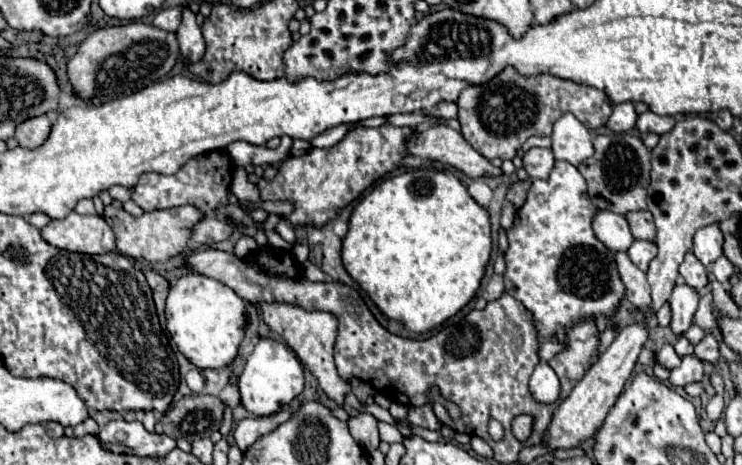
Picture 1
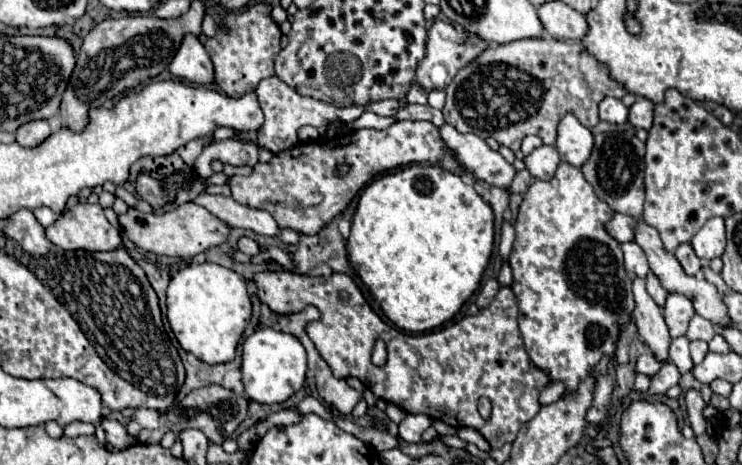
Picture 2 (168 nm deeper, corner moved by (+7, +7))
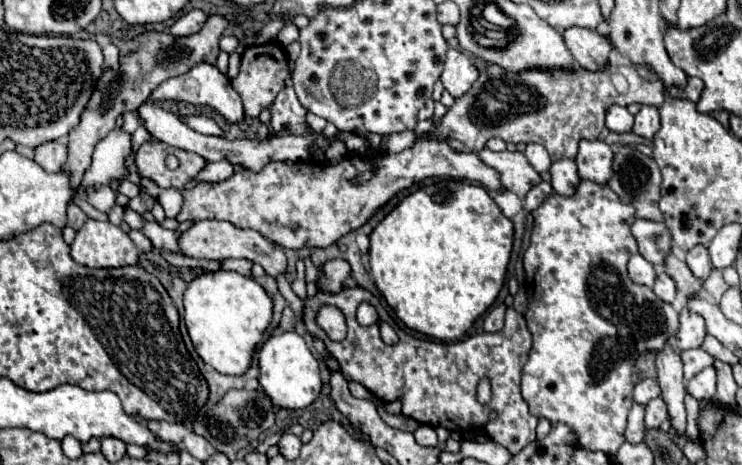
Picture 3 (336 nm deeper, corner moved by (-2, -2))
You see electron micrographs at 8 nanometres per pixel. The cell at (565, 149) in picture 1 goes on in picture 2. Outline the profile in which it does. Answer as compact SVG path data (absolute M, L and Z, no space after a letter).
M567 114L563 122L559 122L555 148L563 162L581 168L589 160L589 154L593 150L593 134L573 114Z

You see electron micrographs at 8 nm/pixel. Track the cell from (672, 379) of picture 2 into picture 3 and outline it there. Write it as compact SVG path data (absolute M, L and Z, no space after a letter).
M662 397L652 399L646 405L646 427L660 427L662 421L666 419L666 415L668 415L668 409L666 409L666 403L662 401Z

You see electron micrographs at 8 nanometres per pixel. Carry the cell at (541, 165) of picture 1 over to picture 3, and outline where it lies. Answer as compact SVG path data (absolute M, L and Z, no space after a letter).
M572 159L554 161L550 167L550 185L558 195L572 195L580 177L576 173L576 163Z

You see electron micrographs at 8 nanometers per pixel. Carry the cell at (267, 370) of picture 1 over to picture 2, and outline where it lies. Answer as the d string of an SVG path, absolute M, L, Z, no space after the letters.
M259 328L243 342L243 384L245 394L259 404L285 402L297 390L301 390L307 372L305 348L293 334L285 334L273 328Z

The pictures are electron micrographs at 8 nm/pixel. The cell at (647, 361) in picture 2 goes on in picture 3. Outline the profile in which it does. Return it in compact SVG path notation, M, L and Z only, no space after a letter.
M642 379L640 383L634 385L634 401L646 405L654 397L660 395L660 385L656 379Z

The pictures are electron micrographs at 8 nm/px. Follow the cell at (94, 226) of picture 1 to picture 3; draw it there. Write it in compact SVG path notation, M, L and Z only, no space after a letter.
M88 219L70 245L70 255L86 267L124 267L138 263L138 249L132 239L110 221Z

